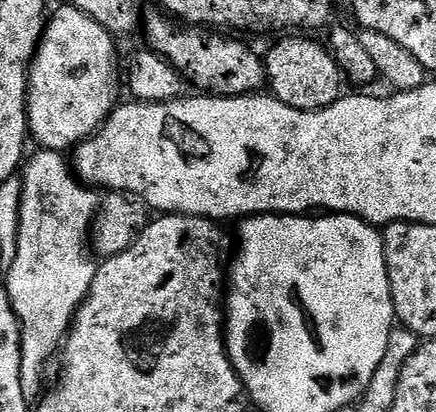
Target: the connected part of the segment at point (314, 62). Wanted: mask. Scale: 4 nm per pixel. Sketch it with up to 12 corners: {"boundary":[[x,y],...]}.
{"boundary":[[309,38],[264,55],[272,97],[322,110],[342,97],[336,57]]}

